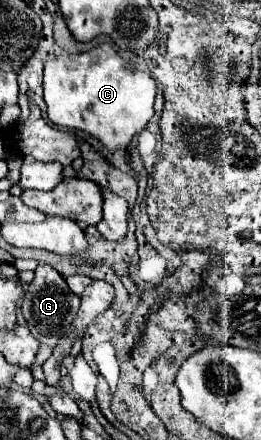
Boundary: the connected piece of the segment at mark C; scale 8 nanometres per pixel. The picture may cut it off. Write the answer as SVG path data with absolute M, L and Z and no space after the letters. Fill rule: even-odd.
M100 44L84 54L70 54L66 58L54 58L44 66L44 100L48 118L62 128L82 130L90 136L96 136L108 150L118 150L130 144L132 136L142 132L150 118L154 116L154 96L156 84L150 74L140 72L128 66L110 44Z

